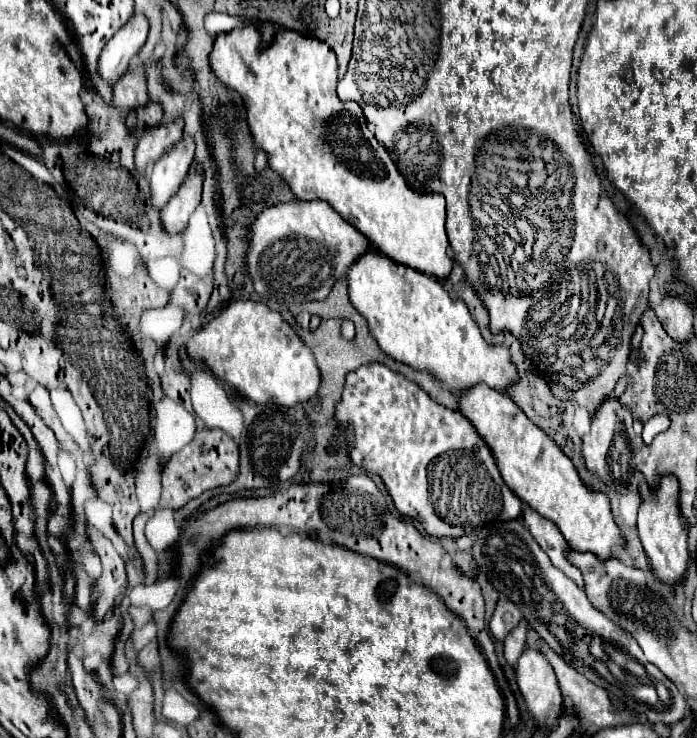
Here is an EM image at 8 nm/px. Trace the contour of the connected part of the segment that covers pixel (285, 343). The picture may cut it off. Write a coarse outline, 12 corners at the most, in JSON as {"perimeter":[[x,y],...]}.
{"perimeter":[[231,301],[187,343],[255,403],[317,395],[311,349],[259,301]]}

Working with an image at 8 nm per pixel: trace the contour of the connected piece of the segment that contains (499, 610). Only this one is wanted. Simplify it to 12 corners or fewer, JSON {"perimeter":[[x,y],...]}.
{"perimeter":[[499,595],[489,629],[497,641],[521,619],[521,611]]}

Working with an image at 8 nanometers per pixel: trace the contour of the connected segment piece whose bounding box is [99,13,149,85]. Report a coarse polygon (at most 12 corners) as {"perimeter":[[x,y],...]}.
{"perimeter":[[141,13],[103,47],[99,75],[115,83],[145,45],[149,21]]}

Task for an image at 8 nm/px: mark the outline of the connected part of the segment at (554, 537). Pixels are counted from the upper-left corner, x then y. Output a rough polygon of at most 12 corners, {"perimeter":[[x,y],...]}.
{"perimeter":[[531,507],[523,523],[551,563],[583,589],[581,571],[567,559],[569,543]]}

